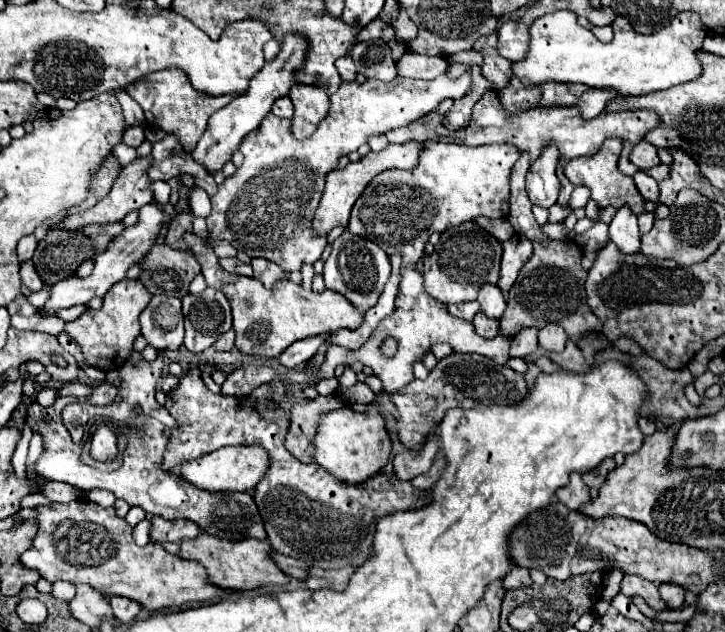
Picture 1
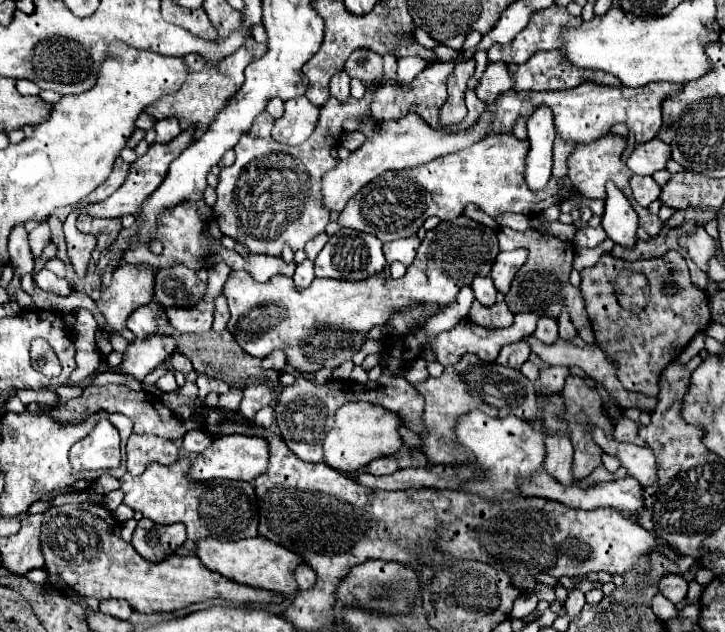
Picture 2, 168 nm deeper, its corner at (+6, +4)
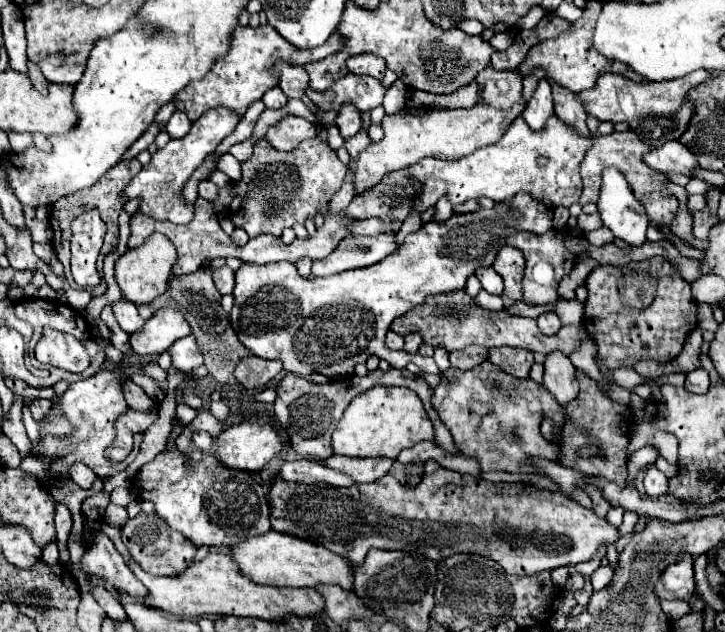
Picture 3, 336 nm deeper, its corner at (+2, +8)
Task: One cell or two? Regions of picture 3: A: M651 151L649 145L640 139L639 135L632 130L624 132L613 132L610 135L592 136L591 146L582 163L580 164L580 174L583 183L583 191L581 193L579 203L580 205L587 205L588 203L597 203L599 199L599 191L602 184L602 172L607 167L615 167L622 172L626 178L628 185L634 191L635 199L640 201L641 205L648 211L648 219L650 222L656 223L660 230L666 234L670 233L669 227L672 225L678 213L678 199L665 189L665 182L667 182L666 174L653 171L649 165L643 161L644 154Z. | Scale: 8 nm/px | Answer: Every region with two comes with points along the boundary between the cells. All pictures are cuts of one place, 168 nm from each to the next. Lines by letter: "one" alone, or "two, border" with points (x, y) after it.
A: one

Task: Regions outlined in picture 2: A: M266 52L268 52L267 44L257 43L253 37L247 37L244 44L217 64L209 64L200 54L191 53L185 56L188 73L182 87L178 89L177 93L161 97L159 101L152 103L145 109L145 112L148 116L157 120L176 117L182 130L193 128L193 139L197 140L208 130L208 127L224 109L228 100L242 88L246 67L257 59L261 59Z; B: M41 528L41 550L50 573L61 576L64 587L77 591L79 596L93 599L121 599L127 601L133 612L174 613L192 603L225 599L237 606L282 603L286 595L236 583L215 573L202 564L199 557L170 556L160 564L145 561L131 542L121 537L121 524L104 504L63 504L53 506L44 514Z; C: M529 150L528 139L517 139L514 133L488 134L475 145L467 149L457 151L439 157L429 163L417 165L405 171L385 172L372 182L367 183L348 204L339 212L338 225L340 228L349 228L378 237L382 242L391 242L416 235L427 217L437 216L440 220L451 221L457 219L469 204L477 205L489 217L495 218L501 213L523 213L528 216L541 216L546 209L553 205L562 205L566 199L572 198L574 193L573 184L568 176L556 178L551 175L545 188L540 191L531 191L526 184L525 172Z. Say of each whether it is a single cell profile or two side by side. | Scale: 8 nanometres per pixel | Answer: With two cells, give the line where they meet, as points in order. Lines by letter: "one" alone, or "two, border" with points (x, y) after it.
A: one
B: one
C: one

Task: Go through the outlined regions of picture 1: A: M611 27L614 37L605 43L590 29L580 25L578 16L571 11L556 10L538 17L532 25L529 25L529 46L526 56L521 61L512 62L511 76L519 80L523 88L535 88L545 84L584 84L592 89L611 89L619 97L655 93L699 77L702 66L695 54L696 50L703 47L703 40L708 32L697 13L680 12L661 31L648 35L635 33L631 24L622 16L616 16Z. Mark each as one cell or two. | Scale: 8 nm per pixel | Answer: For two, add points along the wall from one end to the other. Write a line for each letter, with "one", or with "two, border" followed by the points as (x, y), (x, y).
A: one

